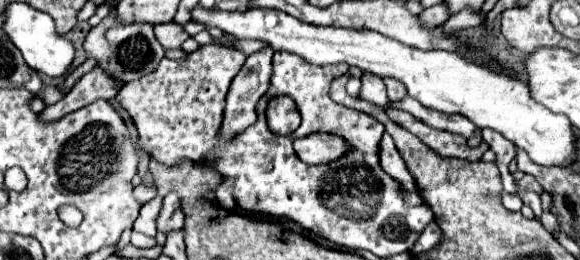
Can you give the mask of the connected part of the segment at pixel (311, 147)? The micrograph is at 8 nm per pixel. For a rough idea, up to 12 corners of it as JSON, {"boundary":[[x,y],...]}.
{"boundary":[[327,132],[297,138],[307,164],[329,164],[349,152],[345,138]]}

